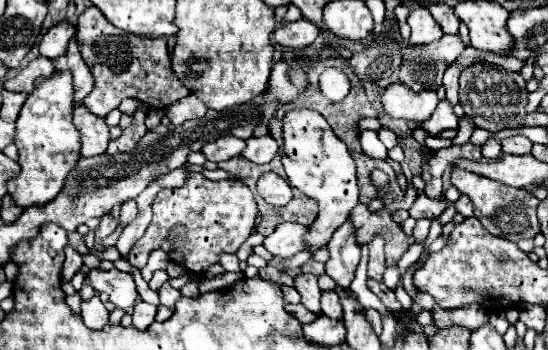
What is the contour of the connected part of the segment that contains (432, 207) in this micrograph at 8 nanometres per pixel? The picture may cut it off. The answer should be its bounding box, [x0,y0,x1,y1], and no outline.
[408,192,450,218]

